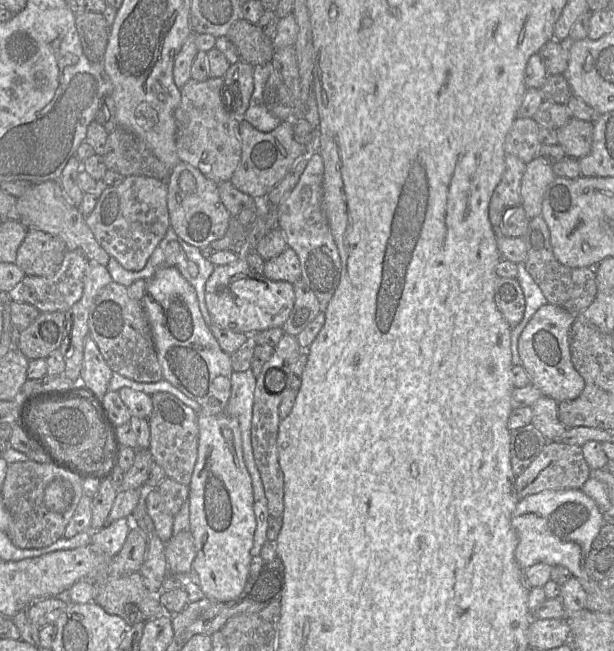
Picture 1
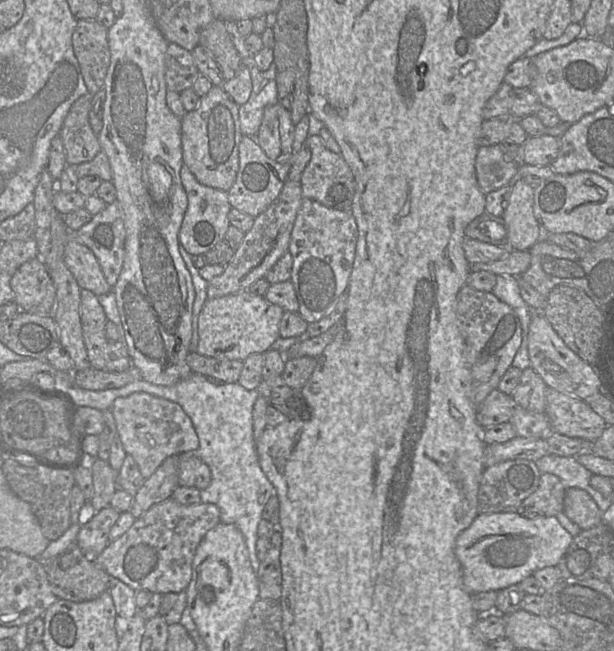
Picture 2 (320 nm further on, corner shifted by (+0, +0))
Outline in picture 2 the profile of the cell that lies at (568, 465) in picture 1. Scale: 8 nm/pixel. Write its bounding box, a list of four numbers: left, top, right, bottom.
[517,473,565,517]

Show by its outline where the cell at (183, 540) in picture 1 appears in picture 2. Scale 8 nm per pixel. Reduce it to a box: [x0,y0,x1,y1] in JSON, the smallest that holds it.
[94,497,220,593]

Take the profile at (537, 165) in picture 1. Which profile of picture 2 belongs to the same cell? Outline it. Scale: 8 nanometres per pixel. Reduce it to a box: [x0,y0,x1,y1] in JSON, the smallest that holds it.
[502,178,542,251]

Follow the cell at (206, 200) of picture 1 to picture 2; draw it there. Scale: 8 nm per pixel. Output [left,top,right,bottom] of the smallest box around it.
[179,164,232,255]

